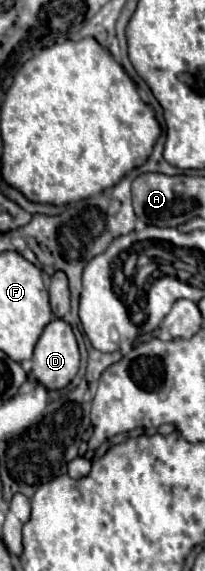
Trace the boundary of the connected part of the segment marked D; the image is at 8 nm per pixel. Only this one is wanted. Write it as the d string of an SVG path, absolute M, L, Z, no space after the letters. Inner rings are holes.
M54 317L42 331L34 357L32 373L46 389L64 389L80 365L80 351L70 323Z

